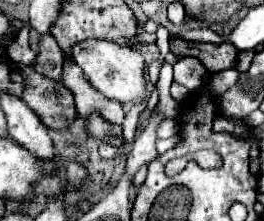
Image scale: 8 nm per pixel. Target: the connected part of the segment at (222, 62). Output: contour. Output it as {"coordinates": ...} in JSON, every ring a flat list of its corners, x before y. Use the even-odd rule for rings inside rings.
{"coordinates":[[177,34,169,36,171,52,177,56,195,56,203,62,209,72,221,72,235,68,237,48,233,44,205,44,205,42,187,42]]}

